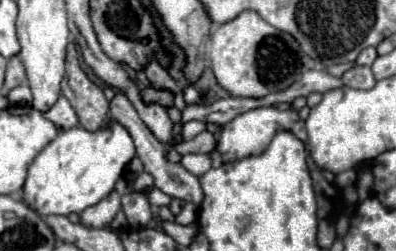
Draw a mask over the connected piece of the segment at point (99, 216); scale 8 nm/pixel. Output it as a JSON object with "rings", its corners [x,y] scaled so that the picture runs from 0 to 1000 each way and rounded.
{"rings":[[[280,765],[270,789],[260,789],[250,813],[210,837],[199,853],[199,876],[210,900],[235,908],[265,908],[280,892],[285,861],[306,837],[306,781],[295,765]]]}

